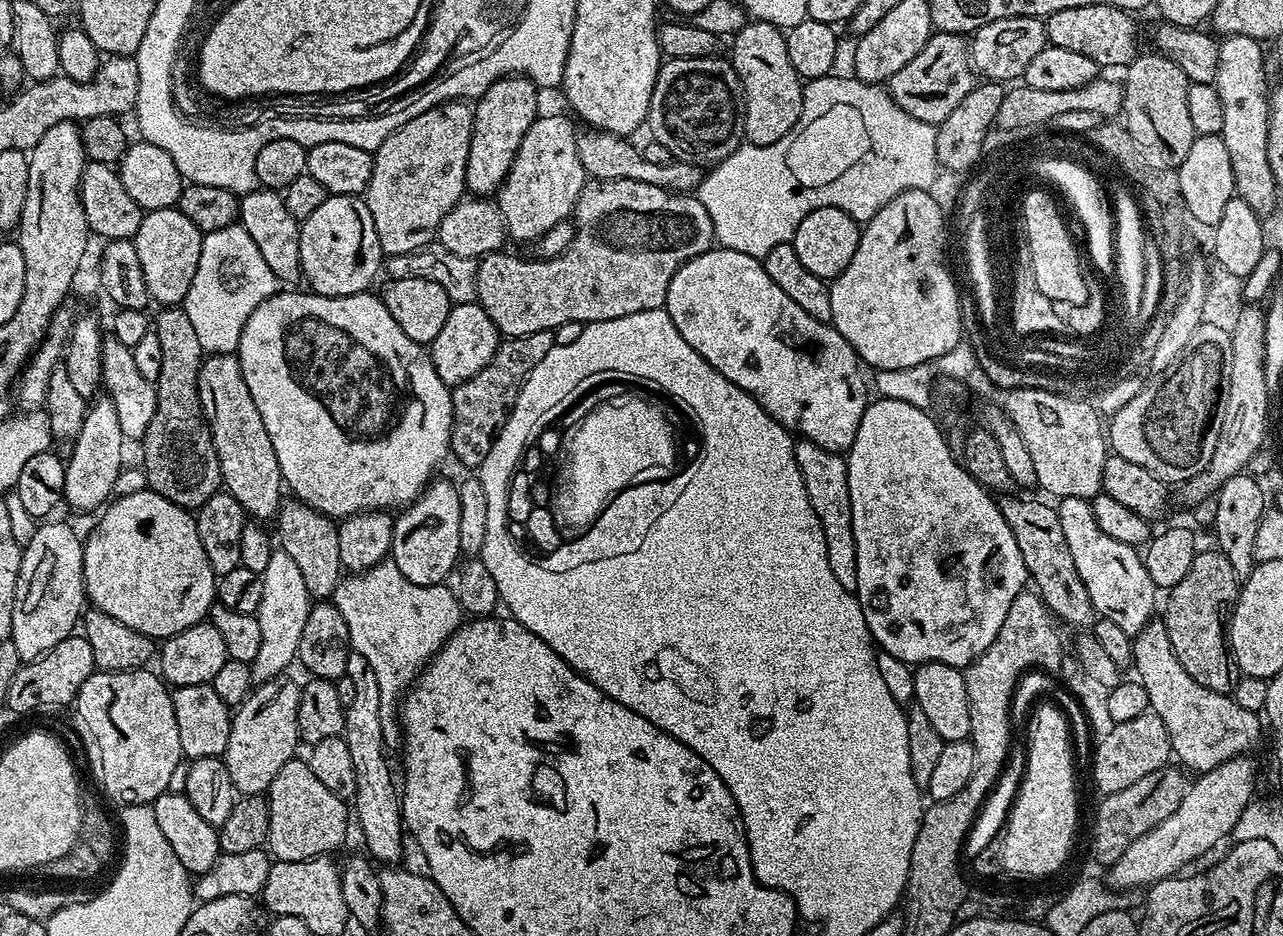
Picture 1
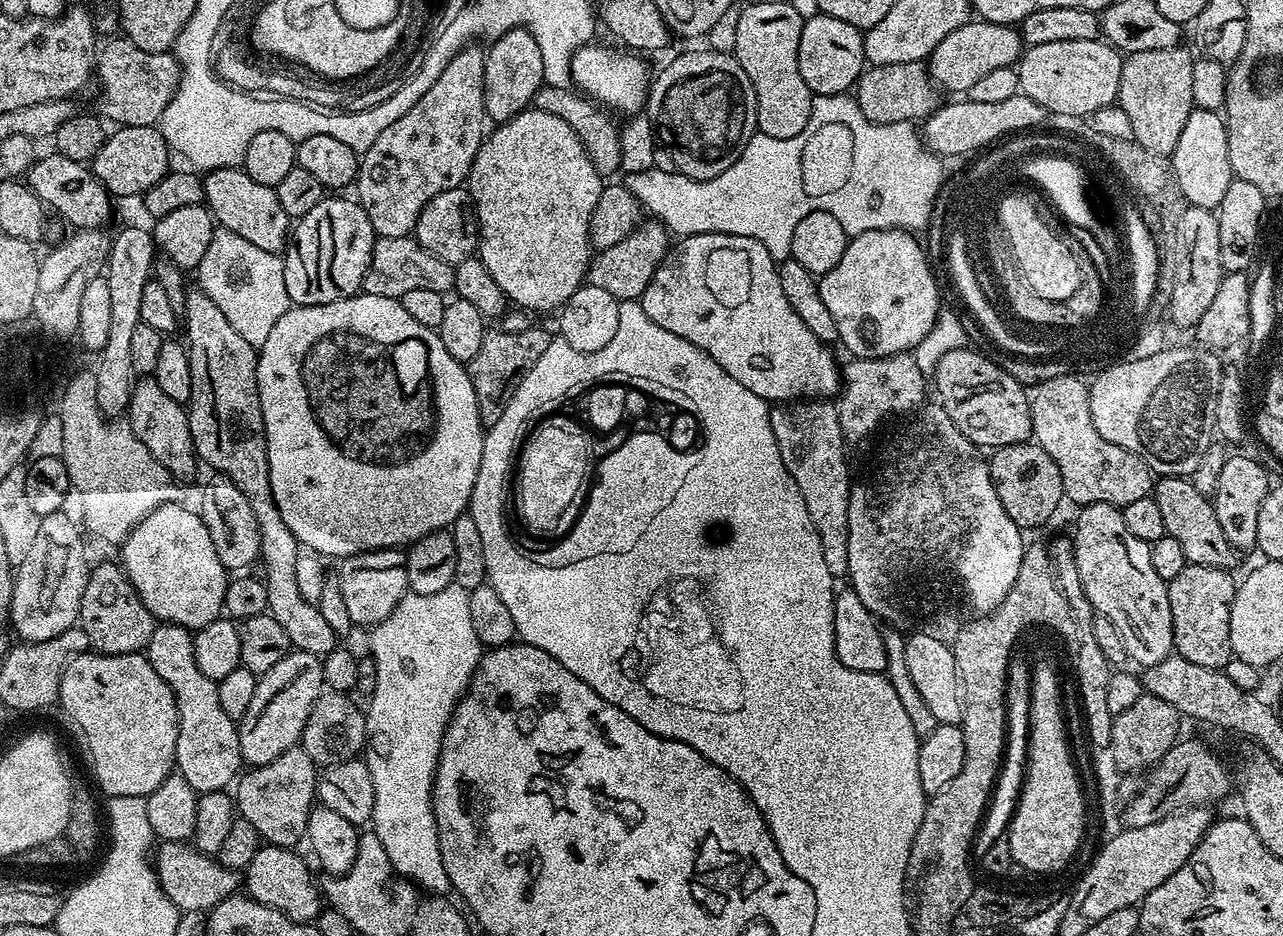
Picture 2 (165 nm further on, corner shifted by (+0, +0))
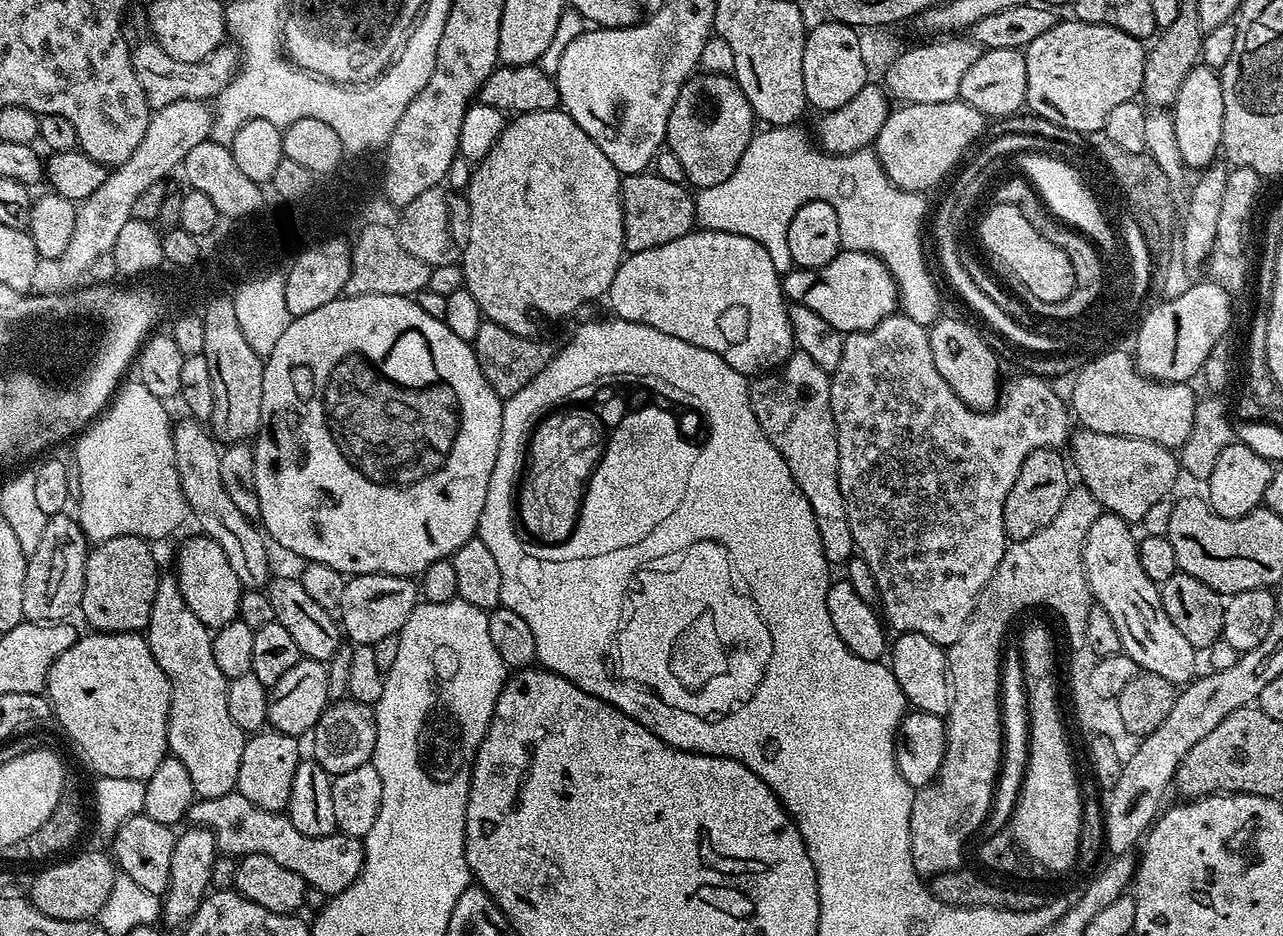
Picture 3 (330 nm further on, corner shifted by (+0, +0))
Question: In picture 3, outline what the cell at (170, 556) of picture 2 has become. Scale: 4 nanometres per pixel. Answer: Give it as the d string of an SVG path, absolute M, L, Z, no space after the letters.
M195 534L180 548L180 572L178 579L182 598L186 598L186 606L198 614L198 618L210 630L226 626L237 619L236 611L242 591L238 582L238 574L230 566L230 558L226 558L222 546L203 534Z

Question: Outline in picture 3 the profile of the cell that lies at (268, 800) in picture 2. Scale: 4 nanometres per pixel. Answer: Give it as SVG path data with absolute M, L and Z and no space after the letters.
M261 730L249 735L244 742L242 763L238 765L236 791L242 794L242 798L250 798L250 802L254 802L254 806L260 806L262 810L283 813L290 802L290 786L294 786L294 770L298 770L302 759L300 743L297 737L275 730Z

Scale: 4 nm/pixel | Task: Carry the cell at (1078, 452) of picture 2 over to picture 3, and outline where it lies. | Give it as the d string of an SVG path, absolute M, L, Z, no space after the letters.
M1076 430L1070 436L1071 448L1073 460L1071 463L1074 468L1074 463L1076 463L1076 468L1080 471L1079 483L1088 488L1094 494L1094 498L1098 498L1101 509L1129 522L1143 521L1146 510L1150 510L1150 506L1154 506L1154 502L1169 499L1173 495L1171 492L1172 487L1176 484L1176 475L1181 475L1182 472L1177 453L1173 449L1142 438Z

